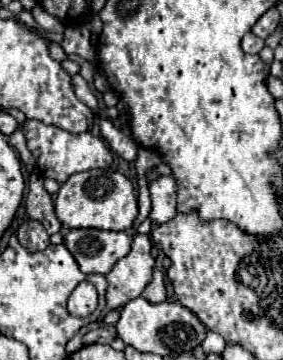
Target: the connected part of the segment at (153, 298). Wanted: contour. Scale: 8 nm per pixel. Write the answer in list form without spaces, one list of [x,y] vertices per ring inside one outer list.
[[[159,269],[153,271],[153,281],[145,287],[145,291],[141,295],[151,303],[165,301],[165,275],[163,275],[163,271],[159,271]]]

